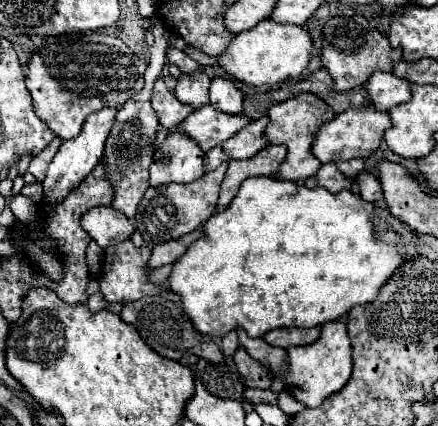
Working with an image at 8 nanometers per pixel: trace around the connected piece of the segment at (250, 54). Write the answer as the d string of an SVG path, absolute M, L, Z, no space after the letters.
M271 19L257 23L251 31L235 35L229 47L217 57L217 65L223 67L233 79L261 87L273 85L291 77L299 77L311 59L311 37L299 25L281 25Z

